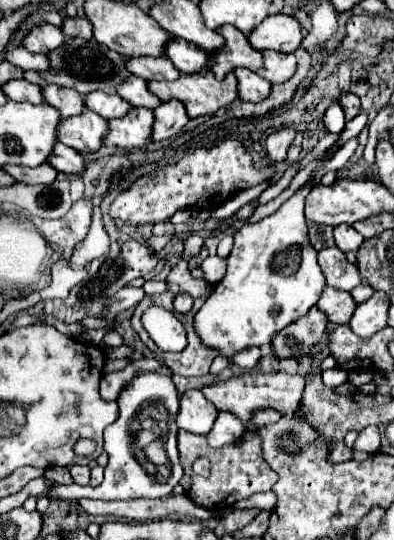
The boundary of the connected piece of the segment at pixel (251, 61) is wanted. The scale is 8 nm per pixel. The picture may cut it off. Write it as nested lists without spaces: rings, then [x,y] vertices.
[[[226,24],[226,28],[216,28],[216,30],[226,40],[226,44],[224,44],[224,48],[220,48],[220,52],[210,54],[208,66],[218,80],[222,80],[226,76],[226,72],[232,72],[238,66],[248,68],[252,72],[262,70],[262,54],[258,50],[254,50],[252,46],[248,46],[248,38],[238,28],[232,28]]]

